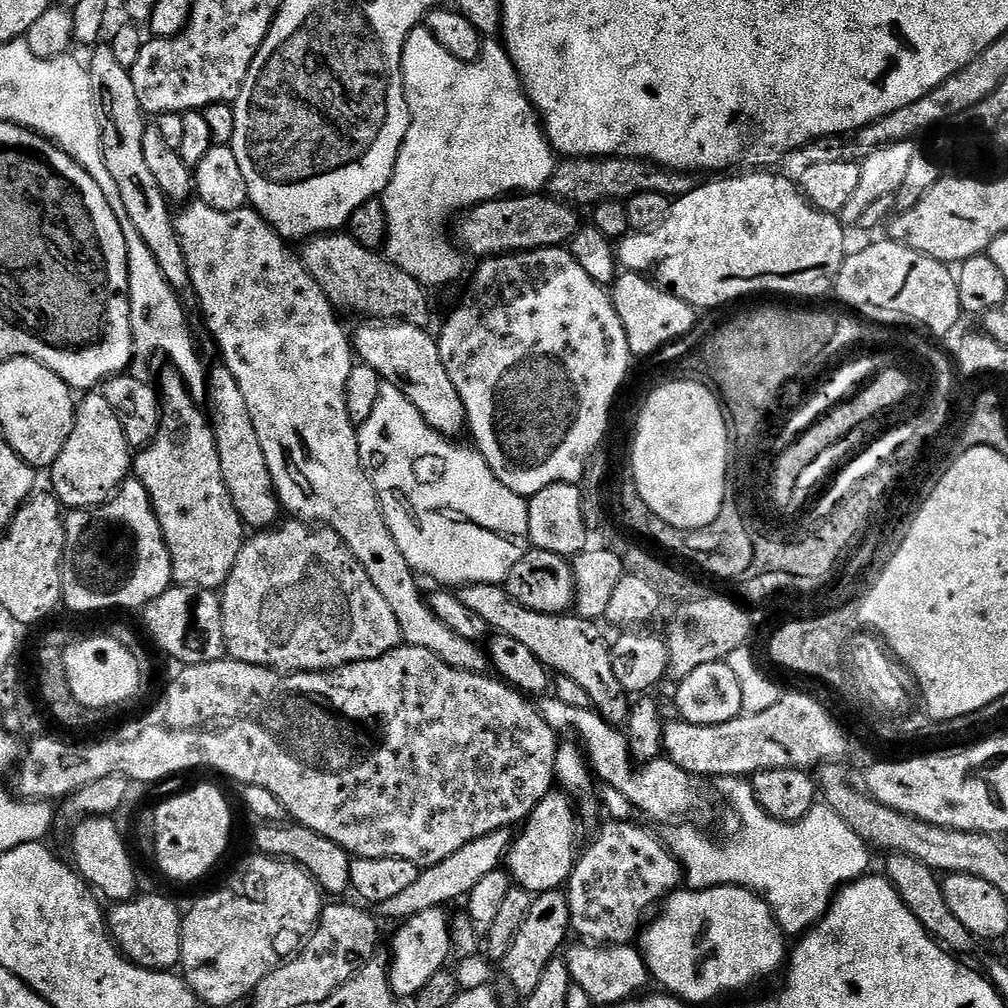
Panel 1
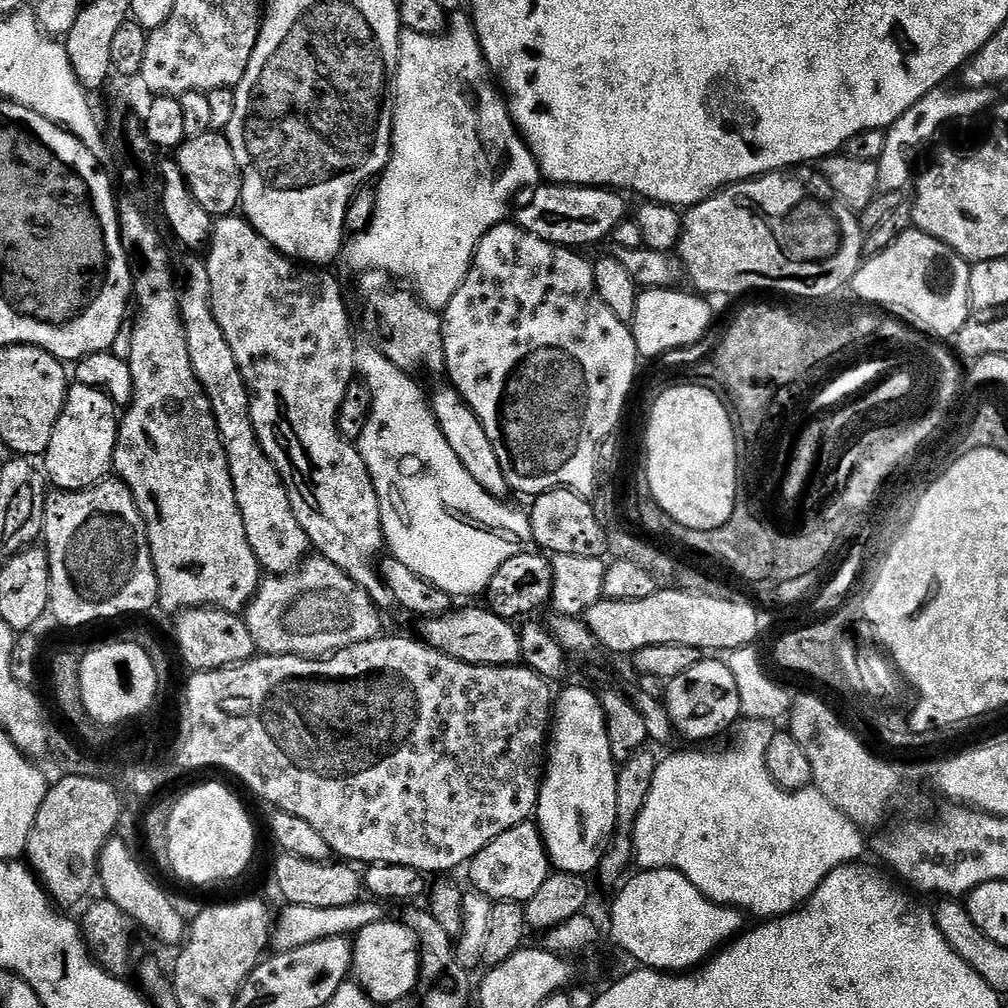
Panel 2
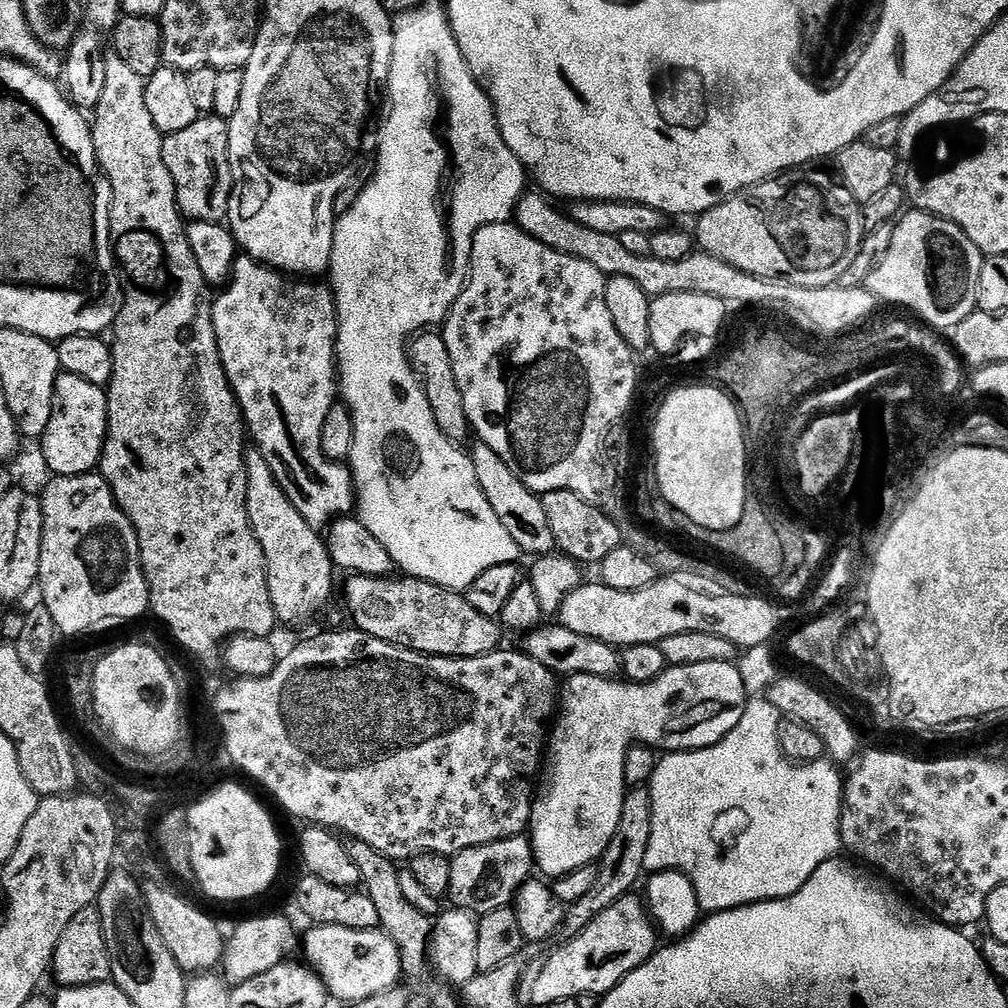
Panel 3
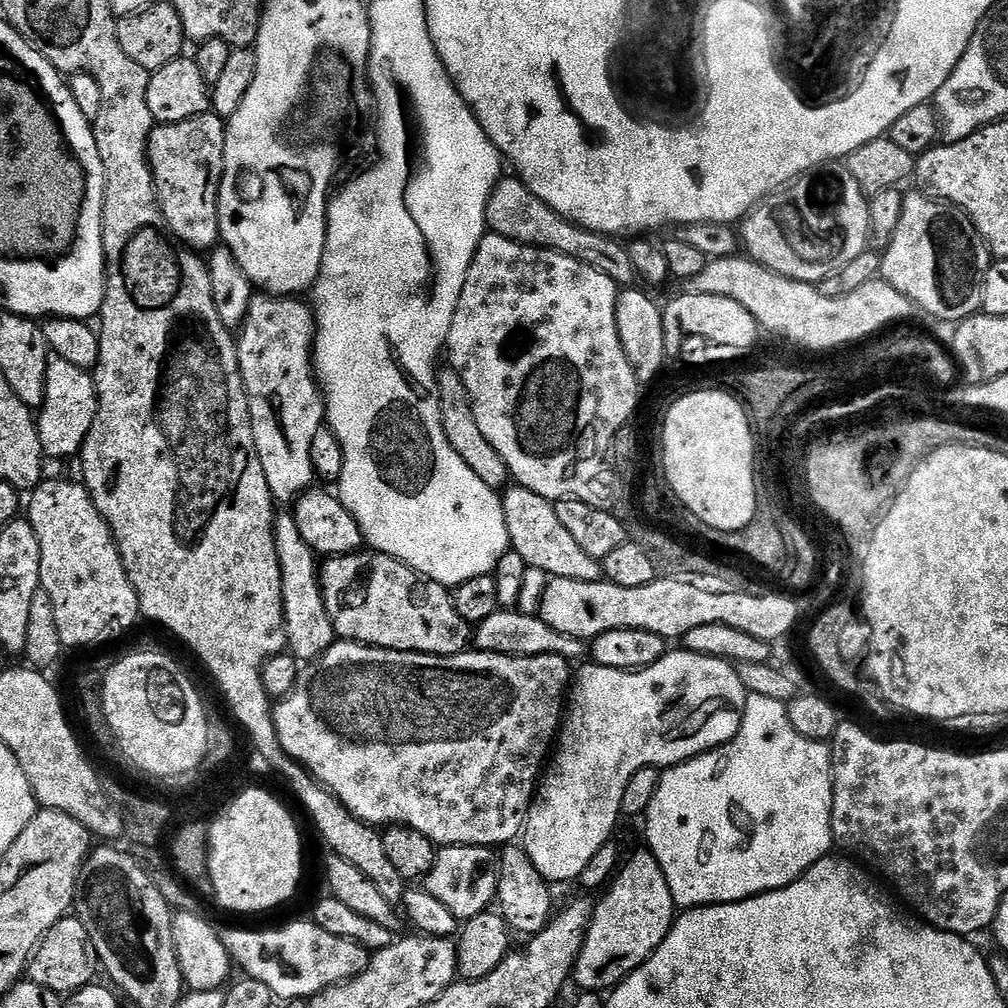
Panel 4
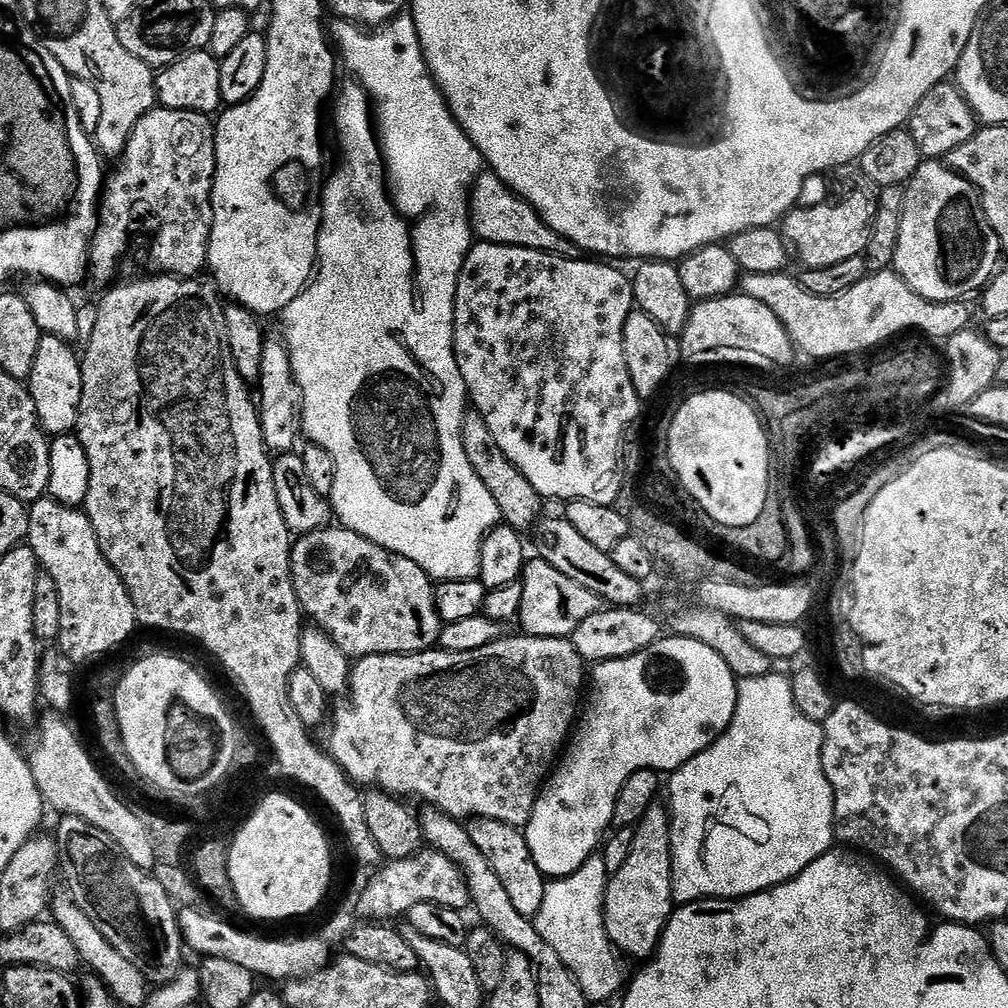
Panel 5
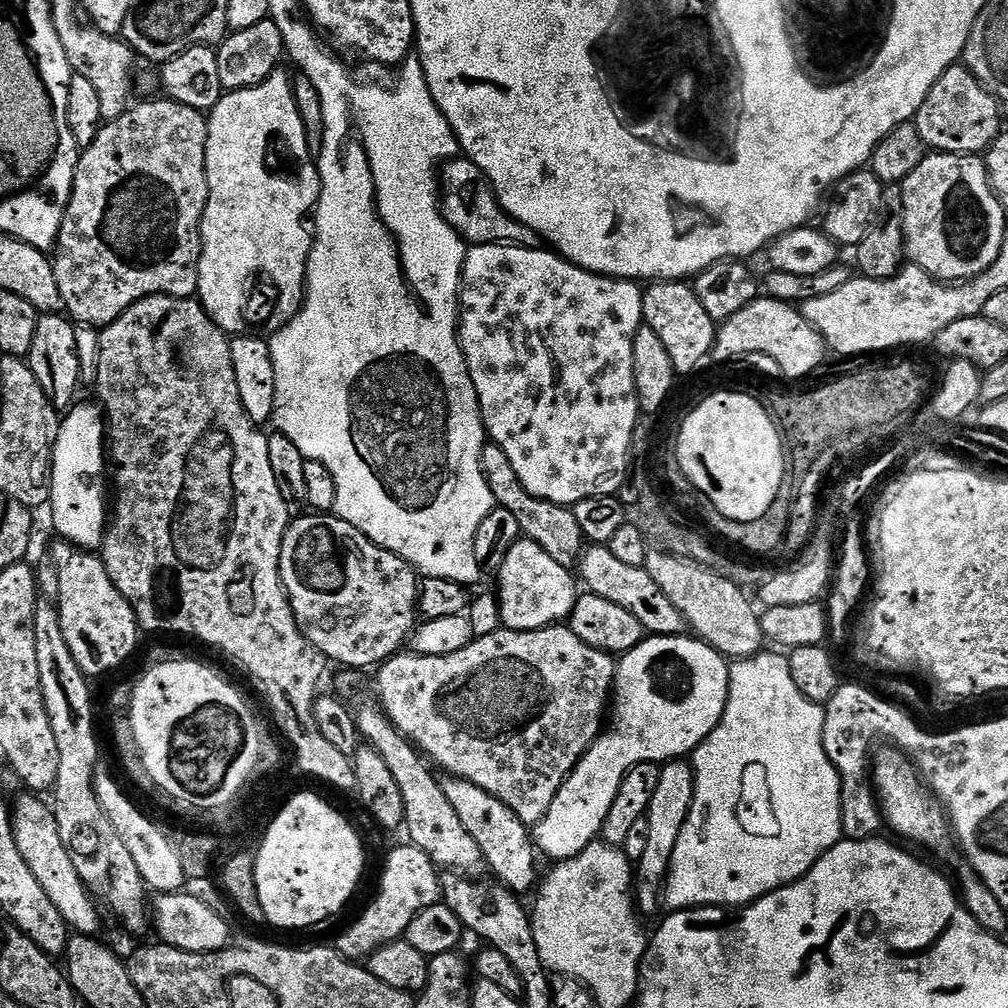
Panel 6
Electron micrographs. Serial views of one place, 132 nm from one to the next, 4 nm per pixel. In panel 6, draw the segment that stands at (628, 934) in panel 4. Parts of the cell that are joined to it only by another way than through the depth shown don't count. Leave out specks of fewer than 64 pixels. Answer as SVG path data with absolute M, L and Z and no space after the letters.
M687 759L670 760L661 767L658 790L654 790L654 798L650 798L646 817L646 846L642 850L642 858L634 868L638 877L634 884L635 906L644 916L652 916L662 908L661 892L668 879L668 868L674 858L674 846L678 846L678 834L682 834L682 826L694 802L695 785L696 771Z

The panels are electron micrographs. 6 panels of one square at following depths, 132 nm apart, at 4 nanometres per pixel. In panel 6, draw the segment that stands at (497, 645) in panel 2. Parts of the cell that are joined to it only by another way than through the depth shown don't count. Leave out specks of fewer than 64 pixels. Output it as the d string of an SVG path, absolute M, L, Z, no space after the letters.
M307 514L308 516L300 516L289 523L286 534L282 538L282 554L280 555L280 577L284 583L284 592L288 596L288 601L292 607L294 618L298 622L298 626L302 630L304 637L310 641L315 648L324 656L325 661L336 664L344 664L348 670L365 670L364 668L375 669L386 660L392 659L401 651L400 648L409 643L410 637L418 623L418 576L412 565L407 564L402 557L394 554L390 550L386 550L382 546L378 546L370 538L366 538L366 534L359 532L354 526L350 526L350 522L340 519L335 514Z

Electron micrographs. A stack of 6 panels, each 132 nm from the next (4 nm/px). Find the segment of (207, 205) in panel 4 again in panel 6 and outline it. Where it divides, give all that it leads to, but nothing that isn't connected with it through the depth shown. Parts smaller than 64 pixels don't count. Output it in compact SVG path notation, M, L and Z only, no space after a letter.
M159 98L160 100L152 100L149 104L140 104L131 110L124 112L117 120L107 121L101 127L100 132L94 138L94 142L90 142L88 148L83 149L80 154L80 161L76 167L74 174L72 192L69 194L68 204L64 207L64 217L61 220L60 233L56 239L54 255L51 257L52 269L54 270L54 279L58 282L58 294L62 294L62 302L64 303L63 311L77 325L87 326L95 330L105 328L110 322L114 322L122 313L134 306L140 300L145 300L147 296L177 296L178 298L192 298L197 295L196 287L198 286L198 266L200 265L200 223L202 222L202 214L204 207L208 201L208 183L206 182L206 142L208 141L208 116L199 108L191 108L190 106L182 106L177 100L169 100L167 98Z

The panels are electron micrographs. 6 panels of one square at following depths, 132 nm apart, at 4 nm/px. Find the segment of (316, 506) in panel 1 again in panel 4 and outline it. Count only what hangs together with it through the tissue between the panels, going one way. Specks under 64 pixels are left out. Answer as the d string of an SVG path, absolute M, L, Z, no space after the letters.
M256 294L246 310L244 323L235 337L236 353L244 389L248 395L248 409L254 430L254 442L273 501L291 505L301 493L314 484L310 462L310 442L325 423L324 402L314 371L316 317L309 305L288 294Z

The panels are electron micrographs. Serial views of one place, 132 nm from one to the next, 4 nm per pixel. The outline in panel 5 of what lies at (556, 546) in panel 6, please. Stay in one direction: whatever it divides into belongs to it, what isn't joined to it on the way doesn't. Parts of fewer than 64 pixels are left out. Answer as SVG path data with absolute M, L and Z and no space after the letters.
M465 411L462 446L466 450L466 458L470 458L470 466L474 466L474 474L482 478L482 486L486 486L486 490L490 490L490 495L494 497L494 502L498 502L501 521L516 532L531 533L542 516L542 497L538 490L534 490L534 486L530 486L530 482L526 482L522 470L518 470L518 466L514 466L514 462L510 462L510 458L502 454L498 442L494 442L494 434L490 434L490 426L486 426L482 414L478 411Z

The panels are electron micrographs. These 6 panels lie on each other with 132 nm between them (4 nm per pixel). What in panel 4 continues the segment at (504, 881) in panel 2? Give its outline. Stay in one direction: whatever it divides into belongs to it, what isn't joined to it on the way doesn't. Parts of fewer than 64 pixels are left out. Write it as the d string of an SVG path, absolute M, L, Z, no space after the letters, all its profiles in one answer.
M444 846L437 851L434 858L434 870L430 870L430 874L424 877L422 886L430 894L434 894L434 898L438 898L438 902L443 902L463 922L474 918L474 914L482 914L493 907L499 877L500 862L497 853L492 848L483 848L482 846Z

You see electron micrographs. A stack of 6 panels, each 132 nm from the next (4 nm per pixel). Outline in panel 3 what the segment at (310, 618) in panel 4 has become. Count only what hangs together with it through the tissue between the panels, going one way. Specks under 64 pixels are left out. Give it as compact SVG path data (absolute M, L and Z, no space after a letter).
M258 450L245 451L246 462L246 510L252 532L262 546L266 558L266 574L270 602L274 602L274 614L281 625L300 624L308 620L319 608L328 604L332 594L334 565L325 537L313 528L302 514L286 498L282 486L274 478L274 470Z

